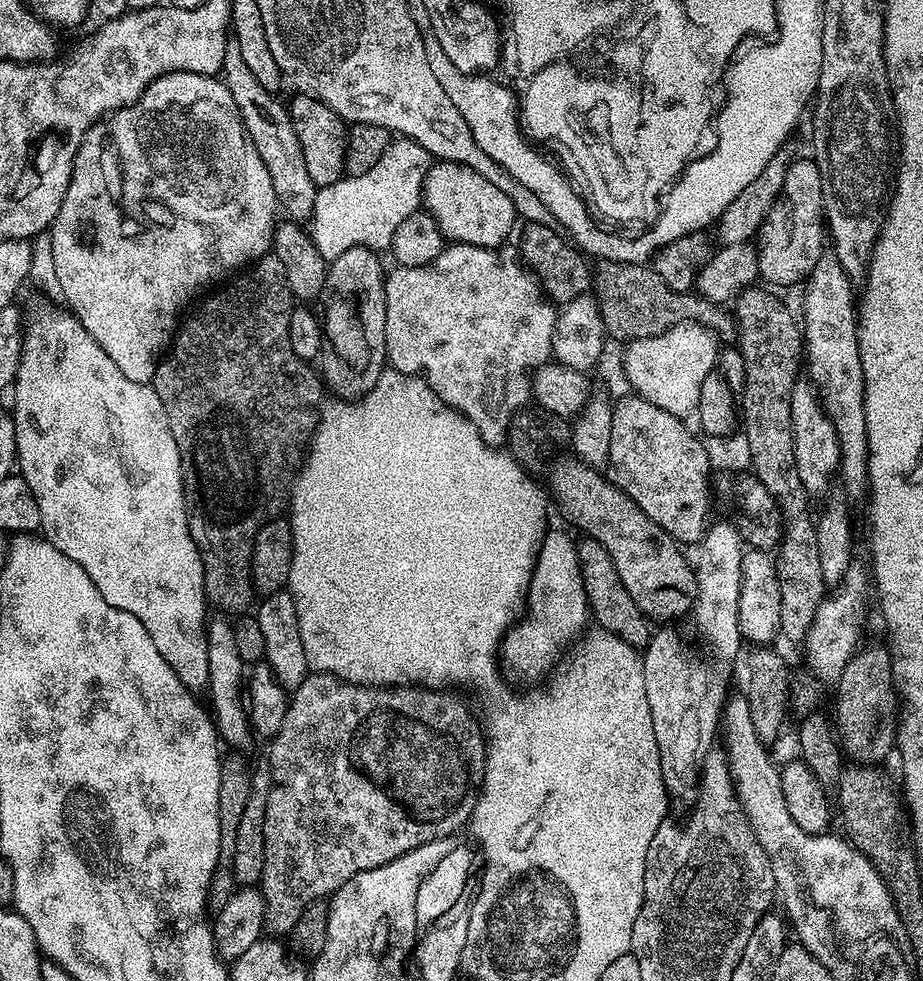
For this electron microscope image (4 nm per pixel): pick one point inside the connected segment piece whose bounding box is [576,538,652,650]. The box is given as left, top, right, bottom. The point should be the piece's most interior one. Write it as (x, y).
(609, 603)

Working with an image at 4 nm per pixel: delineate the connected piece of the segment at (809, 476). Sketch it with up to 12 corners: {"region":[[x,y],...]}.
{"region":[[811,383],[790,398],[794,462],[823,498],[840,464],[834,426]]}

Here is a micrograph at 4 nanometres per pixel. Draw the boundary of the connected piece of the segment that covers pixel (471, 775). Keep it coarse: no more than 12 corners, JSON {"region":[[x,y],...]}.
{"region":[[309,671],[267,745],[264,927],[457,835],[455,691]]}

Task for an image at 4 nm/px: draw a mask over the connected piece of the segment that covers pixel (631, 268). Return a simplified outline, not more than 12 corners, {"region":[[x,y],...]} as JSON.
{"region":[[606,260],[594,297],[611,339],[697,324],[737,339],[735,315],[652,266]]}

